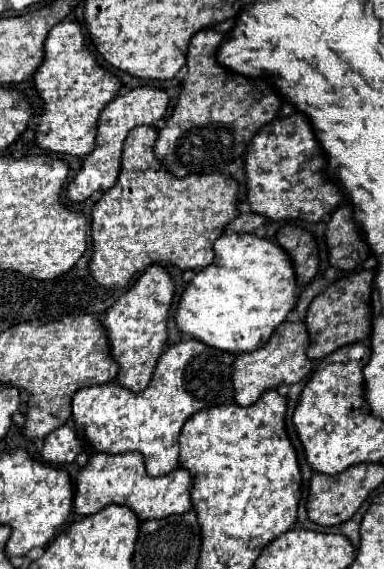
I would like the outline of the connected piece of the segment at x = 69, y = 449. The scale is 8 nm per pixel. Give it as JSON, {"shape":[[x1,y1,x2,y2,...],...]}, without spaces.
{"shape":[[68,423,58,427,44,439,40,457,46,463,72,463,76,455,80,455,82,447,84,441,76,435,76,429]]}

